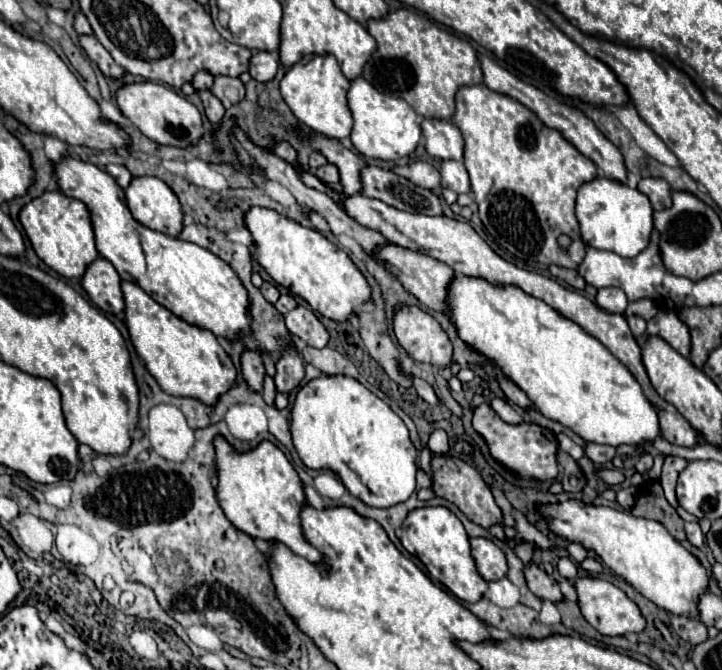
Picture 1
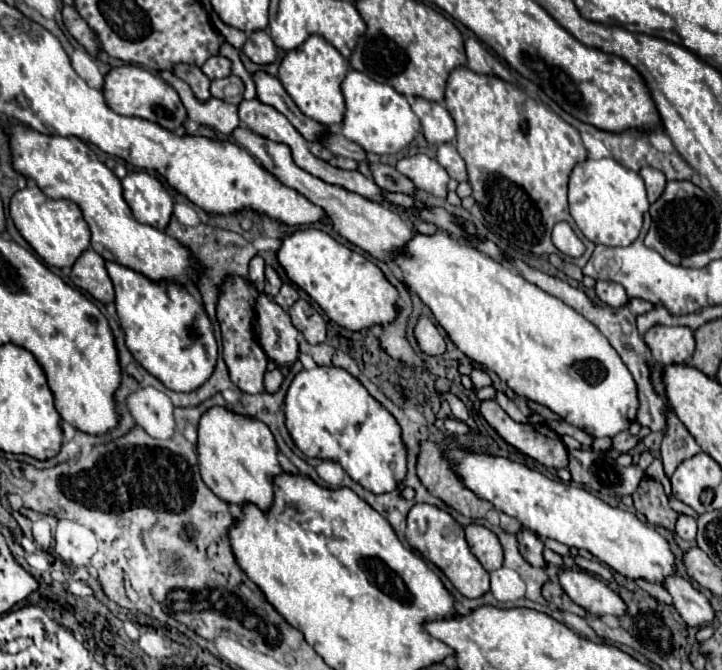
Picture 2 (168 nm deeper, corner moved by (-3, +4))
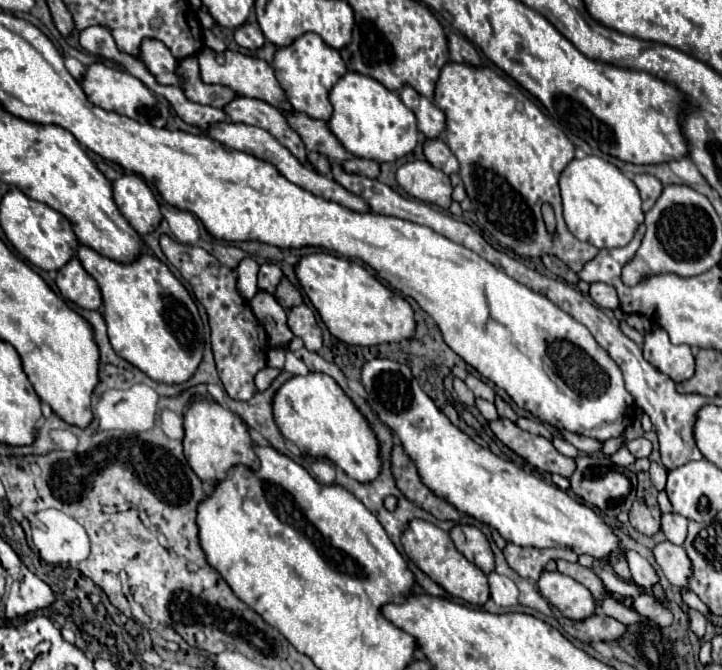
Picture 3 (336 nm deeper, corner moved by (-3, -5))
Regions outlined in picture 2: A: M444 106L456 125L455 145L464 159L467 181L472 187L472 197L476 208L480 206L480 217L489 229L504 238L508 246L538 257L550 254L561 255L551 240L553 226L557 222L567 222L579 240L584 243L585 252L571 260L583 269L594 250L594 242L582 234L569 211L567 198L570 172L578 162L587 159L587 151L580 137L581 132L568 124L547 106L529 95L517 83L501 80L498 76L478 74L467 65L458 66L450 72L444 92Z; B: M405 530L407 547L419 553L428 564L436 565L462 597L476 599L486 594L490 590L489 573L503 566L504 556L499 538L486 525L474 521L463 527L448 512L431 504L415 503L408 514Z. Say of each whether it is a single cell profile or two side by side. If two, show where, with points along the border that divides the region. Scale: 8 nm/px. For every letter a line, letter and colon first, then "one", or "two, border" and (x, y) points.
A: one
B: two, border (464, 527), (463, 535), (469, 551), (489, 572)

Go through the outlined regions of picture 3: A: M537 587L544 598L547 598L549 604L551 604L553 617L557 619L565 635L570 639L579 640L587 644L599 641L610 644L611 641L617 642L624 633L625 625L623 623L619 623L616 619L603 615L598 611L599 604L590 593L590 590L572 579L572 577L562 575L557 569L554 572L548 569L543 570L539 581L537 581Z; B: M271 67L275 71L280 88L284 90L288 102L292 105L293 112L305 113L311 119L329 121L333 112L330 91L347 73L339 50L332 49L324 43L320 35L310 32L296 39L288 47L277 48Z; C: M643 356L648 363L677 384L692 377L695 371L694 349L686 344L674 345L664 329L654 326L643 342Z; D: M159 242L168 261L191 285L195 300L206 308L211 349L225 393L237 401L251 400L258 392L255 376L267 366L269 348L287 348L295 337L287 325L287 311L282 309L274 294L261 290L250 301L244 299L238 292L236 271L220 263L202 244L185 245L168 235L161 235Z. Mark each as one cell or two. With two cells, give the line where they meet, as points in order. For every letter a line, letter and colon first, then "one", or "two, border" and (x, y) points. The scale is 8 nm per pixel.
A: two, border (551, 606), (556, 607), (565, 616), (578, 621), (592, 616), (598, 611)
B: one
C: one
D: two, border (249, 301), (253, 315), (264, 329), (269, 347)

